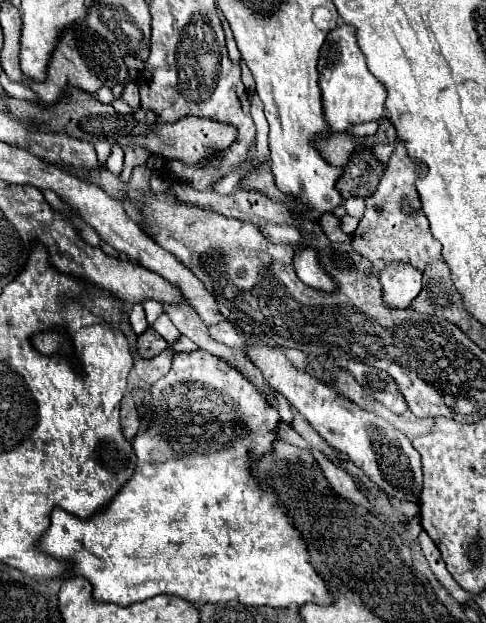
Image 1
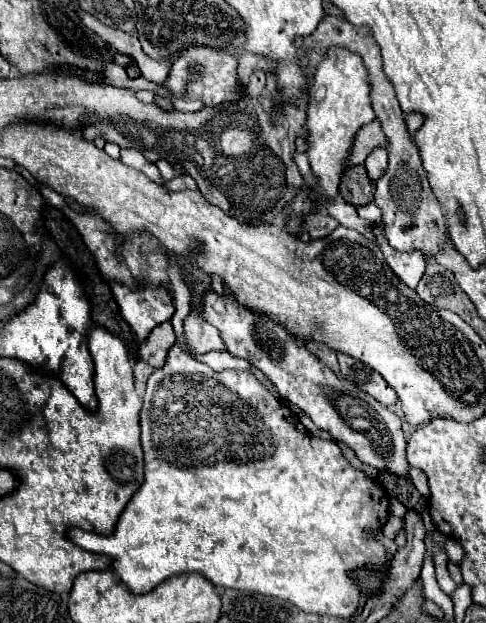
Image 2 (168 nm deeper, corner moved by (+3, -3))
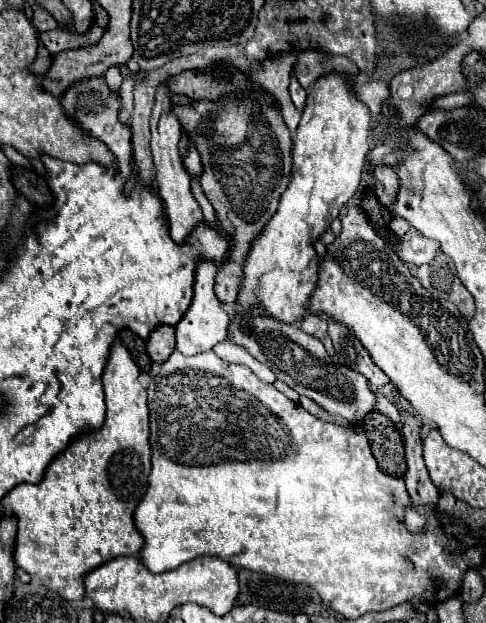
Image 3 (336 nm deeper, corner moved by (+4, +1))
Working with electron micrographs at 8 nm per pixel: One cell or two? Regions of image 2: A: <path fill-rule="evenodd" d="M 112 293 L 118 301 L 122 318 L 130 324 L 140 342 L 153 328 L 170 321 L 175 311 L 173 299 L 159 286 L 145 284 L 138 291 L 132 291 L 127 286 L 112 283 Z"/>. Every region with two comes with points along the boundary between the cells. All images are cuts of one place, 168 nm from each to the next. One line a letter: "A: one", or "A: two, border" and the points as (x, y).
A: one

